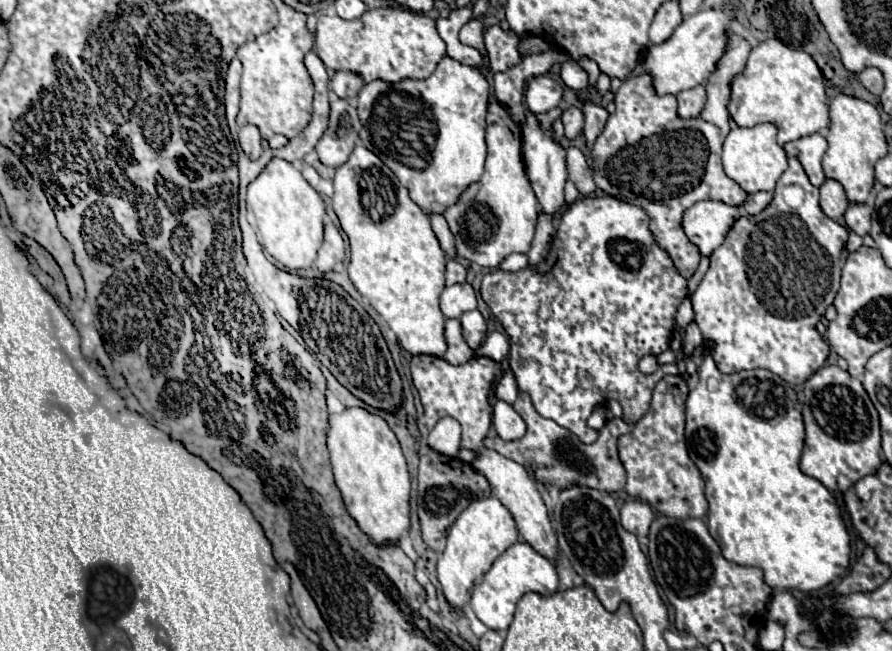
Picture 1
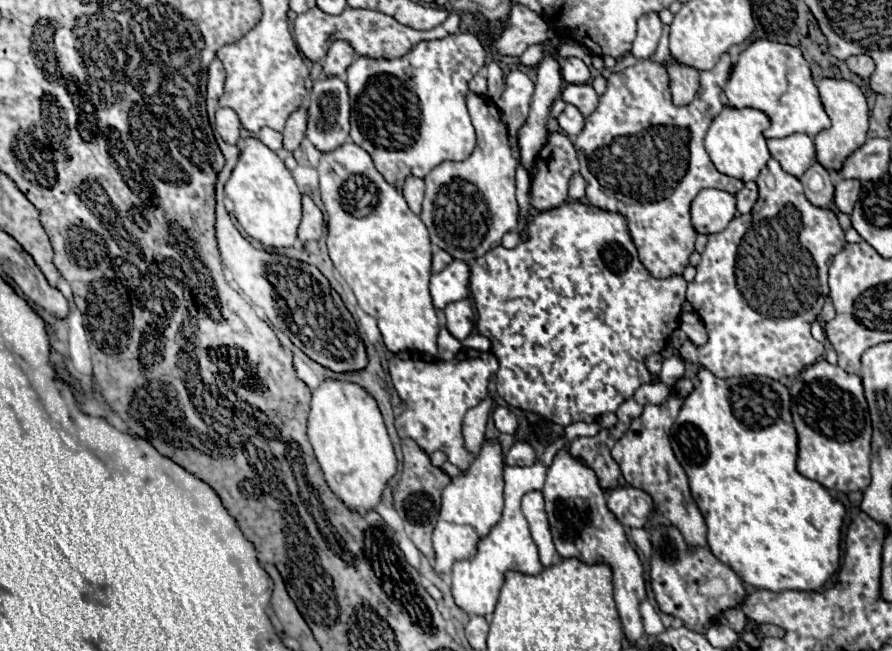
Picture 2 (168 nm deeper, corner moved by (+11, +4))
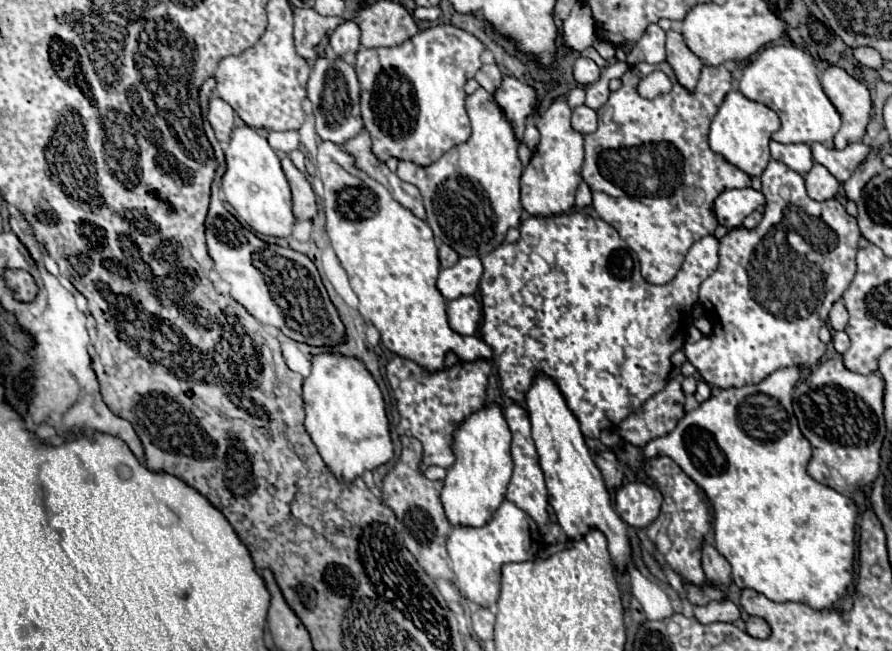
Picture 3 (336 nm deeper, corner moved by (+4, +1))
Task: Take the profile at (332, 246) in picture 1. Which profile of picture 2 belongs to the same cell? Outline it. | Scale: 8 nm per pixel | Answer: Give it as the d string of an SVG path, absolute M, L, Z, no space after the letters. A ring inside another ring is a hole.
M302 194L302 222L298 228L298 238L302 242L310 242L310 240L318 240L320 234L324 232L326 232L326 222L320 208L312 202L310 196Z

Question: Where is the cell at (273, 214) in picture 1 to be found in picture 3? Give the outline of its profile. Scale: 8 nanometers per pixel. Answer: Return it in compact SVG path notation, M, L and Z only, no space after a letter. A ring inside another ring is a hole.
M235 127L225 149L227 171L223 175L223 193L239 219L257 233L271 237L291 237L295 217L291 207L291 187L287 183L281 159L269 147L267 139L251 127Z

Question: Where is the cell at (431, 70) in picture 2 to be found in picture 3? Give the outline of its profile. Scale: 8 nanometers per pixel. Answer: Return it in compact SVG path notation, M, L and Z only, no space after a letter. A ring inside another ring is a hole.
M437 25L437 27L431 27L431 29L423 29L419 31L413 39L405 41L403 45L399 47L387 47L387 49L361 49L357 53L357 63L355 63L355 71L357 71L357 77L359 77L359 85L361 85L361 119L363 119L363 125L365 129L369 131L371 135L371 151L375 153L375 157L379 161L387 161L391 157L395 159L409 159L411 163L415 165L421 165L421 167L427 167L431 163L435 163L435 159L439 159L439 155L447 153L451 147L459 145L459 143L465 143L467 141L467 135L471 135L471 123L467 119L467 113L465 113L465 83L467 79L473 79L475 73L481 69L481 53L485 51L483 43L463 31L463 29L457 29L455 25Z

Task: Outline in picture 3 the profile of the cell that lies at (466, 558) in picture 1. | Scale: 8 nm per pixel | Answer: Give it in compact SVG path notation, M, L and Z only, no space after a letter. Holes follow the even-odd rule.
M491 405L479 413L473 413L453 435L453 451L457 455L455 465L447 471L441 501L445 515L453 527L483 527L505 499L507 483L513 473L511 461L511 431L505 423L503 411Z

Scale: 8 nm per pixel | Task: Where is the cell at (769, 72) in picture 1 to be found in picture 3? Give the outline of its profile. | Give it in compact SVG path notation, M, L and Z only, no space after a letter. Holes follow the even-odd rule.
M795 45L765 47L757 57L745 65L739 91L757 103L773 109L781 119L781 143L825 143L835 137L841 127L841 119L833 103L827 99L817 73L813 57Z

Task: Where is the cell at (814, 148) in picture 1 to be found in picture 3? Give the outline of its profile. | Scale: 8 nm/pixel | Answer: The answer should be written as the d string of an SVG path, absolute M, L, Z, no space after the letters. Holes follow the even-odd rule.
M771 141L771 157L775 161L785 163L793 171L797 171L799 175L807 175L807 171L813 167L811 147L805 145L805 143L783 145L783 143L777 143L777 141Z

